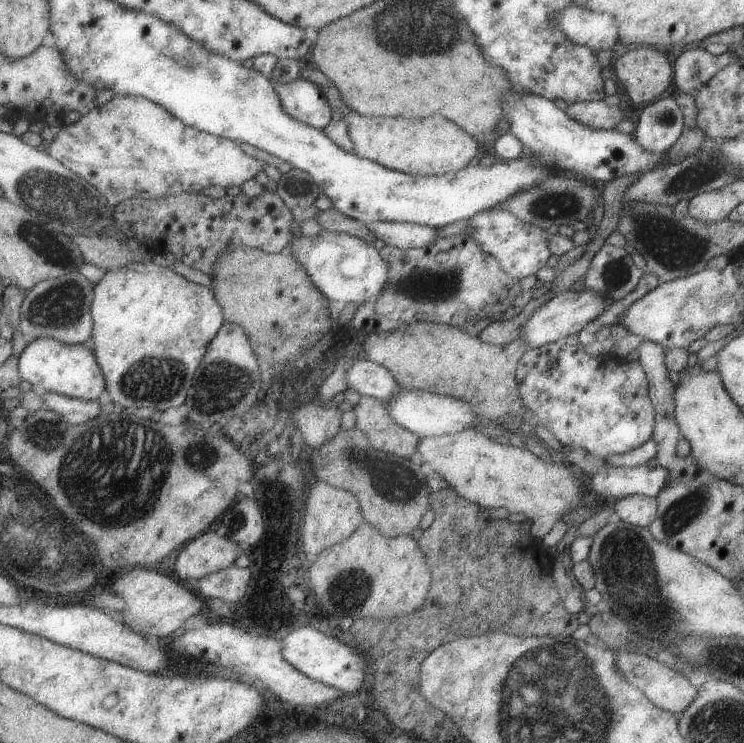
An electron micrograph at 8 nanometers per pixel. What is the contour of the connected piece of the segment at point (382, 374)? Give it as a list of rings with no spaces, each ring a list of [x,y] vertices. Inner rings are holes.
[[[369,359],[357,361],[347,370],[346,384],[347,388],[357,390],[363,396],[373,396],[383,401],[391,400],[403,390],[395,374],[386,366]]]

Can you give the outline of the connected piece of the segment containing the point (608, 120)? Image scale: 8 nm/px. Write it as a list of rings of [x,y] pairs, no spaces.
[[[579,101],[567,105],[565,113],[575,122],[593,128],[593,130],[609,130],[617,126],[623,114],[618,107],[607,106],[603,101]]]

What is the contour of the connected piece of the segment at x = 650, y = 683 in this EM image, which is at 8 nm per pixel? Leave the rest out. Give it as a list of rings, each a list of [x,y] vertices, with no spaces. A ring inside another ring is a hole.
[[[615,652],[616,666],[625,680],[640,690],[656,707],[659,707],[667,712],[673,713],[682,712],[685,710],[695,696],[697,689],[687,680],[685,674],[677,673],[675,670],[668,668],[664,663],[659,663],[657,660],[641,654],[627,654],[627,652]]]

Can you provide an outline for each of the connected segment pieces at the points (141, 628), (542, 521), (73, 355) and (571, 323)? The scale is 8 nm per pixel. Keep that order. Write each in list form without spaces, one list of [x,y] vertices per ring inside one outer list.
[[[133,568],[121,575],[119,580],[108,584],[107,588],[112,593],[118,594],[126,603],[125,609],[120,607],[122,614],[113,614],[123,620],[129,628],[151,640],[158,636],[159,638],[171,636],[176,630],[183,628],[188,618],[199,614],[203,608],[203,600],[195,592],[188,590],[185,582],[165,576],[155,569]]]
[[[474,429],[463,430],[457,434],[448,434],[438,437],[421,437],[418,448],[418,458],[425,463],[429,471],[435,471],[447,479],[447,484],[453,487],[457,494],[468,501],[487,509],[505,508],[511,517],[520,512],[531,524],[531,534],[537,538],[545,538],[551,526],[560,520],[565,512],[582,505],[585,494],[581,492],[581,482],[575,474],[571,473],[569,466],[545,462],[530,449],[518,448],[512,445],[500,444],[492,438],[475,432]]]
[[[37,338],[21,354],[20,372],[23,380],[31,383],[37,391],[65,394],[69,398],[99,400],[101,394],[107,391],[107,380],[97,355],[86,344],[69,346],[55,338]]]
[[[589,288],[578,292],[559,292],[535,309],[531,318],[527,318],[527,322],[523,324],[523,332],[521,332],[520,338],[523,338],[529,346],[533,346],[533,349],[547,343],[562,341],[569,334],[577,334],[583,330],[587,322],[595,320],[607,308],[609,308],[609,304],[599,296],[599,292],[593,292]]]

